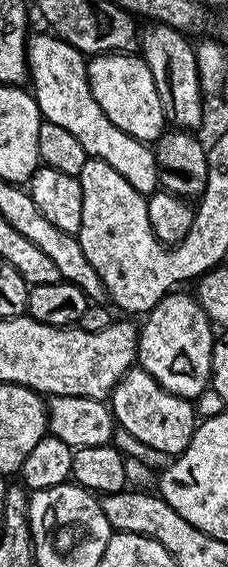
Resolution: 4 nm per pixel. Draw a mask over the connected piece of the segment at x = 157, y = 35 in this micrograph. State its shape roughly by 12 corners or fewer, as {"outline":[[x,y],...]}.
{"outline":[[154,21],[139,30],[165,118],[204,121],[197,46]]}

